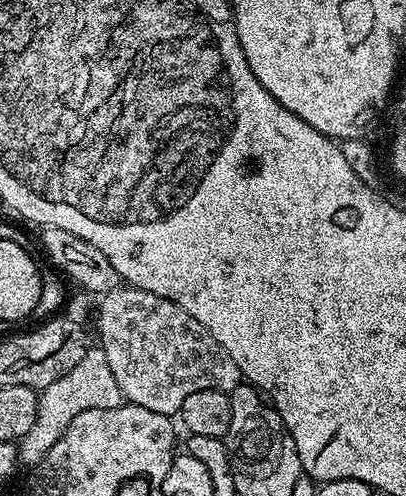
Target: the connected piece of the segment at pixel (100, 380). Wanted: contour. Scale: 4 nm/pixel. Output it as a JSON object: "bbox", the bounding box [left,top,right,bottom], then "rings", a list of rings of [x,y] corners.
{"bbox":[18,348,126,468],"rings":[[[90,348],[66,376],[54,380],[54,384],[44,387],[39,391],[40,403],[38,404],[38,416],[34,416],[34,428],[26,432],[18,443],[18,458],[25,467],[31,468],[37,466],[46,452],[70,428],[70,420],[78,416],[78,412],[86,412],[90,408],[118,408],[125,405],[126,399],[122,391],[118,388],[118,380],[114,380],[114,372],[110,372],[110,364],[106,360],[104,351],[99,348]]]}

